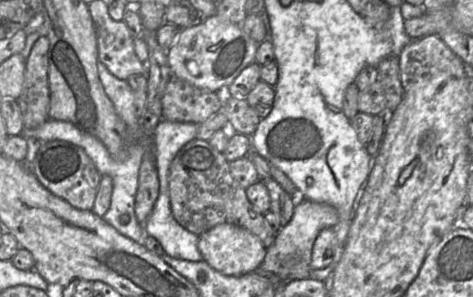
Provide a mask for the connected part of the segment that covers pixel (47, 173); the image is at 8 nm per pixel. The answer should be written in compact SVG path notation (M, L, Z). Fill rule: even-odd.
M54 140L43 142L30 170L52 194L80 210L92 210L102 175L86 152L69 142Z

